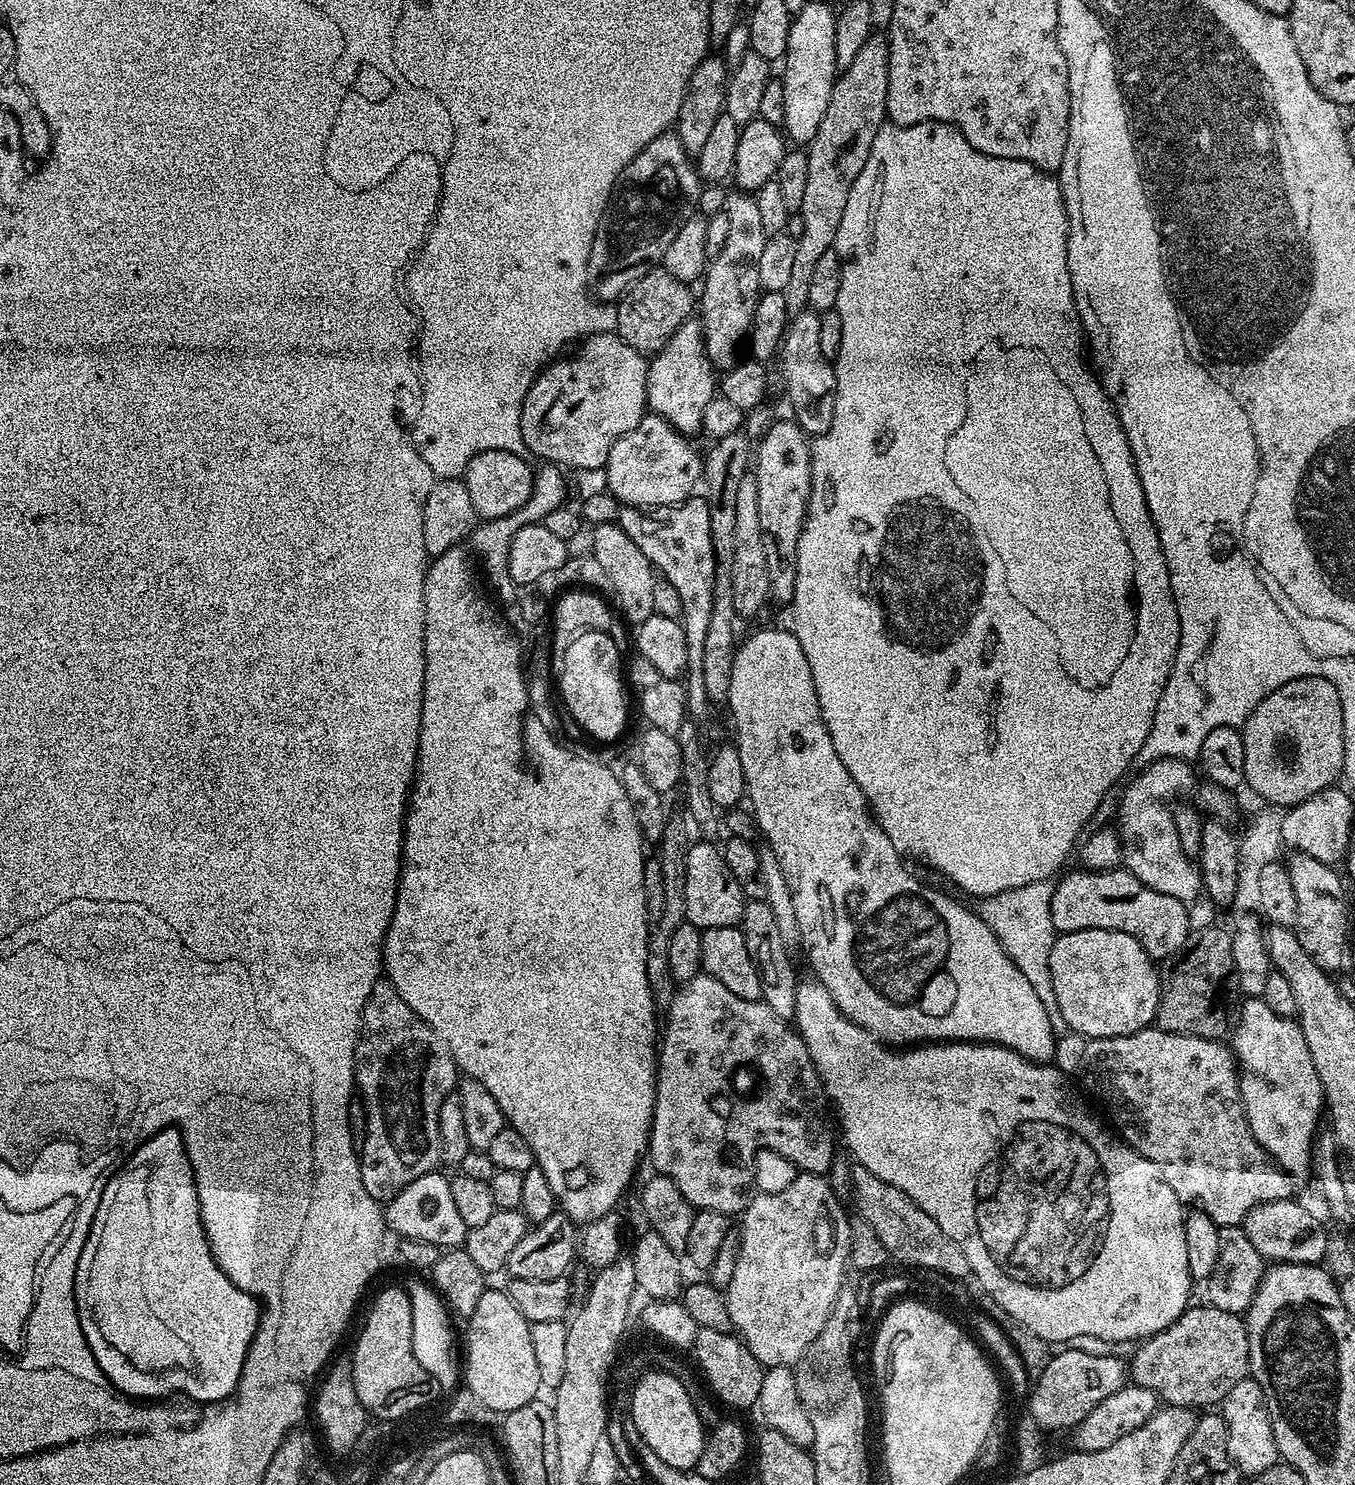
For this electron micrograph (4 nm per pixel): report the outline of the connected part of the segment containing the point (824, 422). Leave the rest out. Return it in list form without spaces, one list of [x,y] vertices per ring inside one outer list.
[[[806,310],[791,317],[784,333],[784,343],[778,353],[784,368],[786,390],[795,418],[800,428],[810,436],[824,435],[833,421],[836,401],[836,369],[833,361],[822,354],[821,313]]]

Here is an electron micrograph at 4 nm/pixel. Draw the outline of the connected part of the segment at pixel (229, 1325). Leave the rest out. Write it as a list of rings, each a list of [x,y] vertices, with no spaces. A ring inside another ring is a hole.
[[[169,1126],[151,1136],[124,1167],[108,1177],[100,1197],[104,1204],[120,1204],[120,1280],[112,1284],[112,1292],[116,1292],[112,1300],[120,1308],[116,1312],[88,1312],[88,1340],[96,1348],[100,1364],[125,1391],[139,1393],[147,1400],[172,1388],[184,1388],[184,1392],[200,1396],[209,1406],[227,1401],[240,1381],[246,1354],[253,1347],[252,1339],[260,1324],[262,1328],[262,1309],[214,1262],[202,1226],[184,1133]]]

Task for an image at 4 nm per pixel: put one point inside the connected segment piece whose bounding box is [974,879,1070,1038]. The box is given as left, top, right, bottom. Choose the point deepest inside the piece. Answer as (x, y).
(1021, 918)

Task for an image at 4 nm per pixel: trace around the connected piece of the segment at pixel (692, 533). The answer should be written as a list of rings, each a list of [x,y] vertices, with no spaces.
[[[689,498],[673,507],[661,507],[645,510],[638,507],[621,507],[618,523],[630,538],[634,538],[634,543],[642,554],[652,564],[653,569],[663,579],[670,582],[670,586],[678,589],[679,596],[682,597],[682,614],[679,622],[682,630],[686,634],[686,666],[688,670],[684,675],[685,692],[687,694],[687,717],[698,726],[704,726],[710,718],[712,710],[711,701],[706,694],[706,686],[703,685],[702,675],[702,649],[706,646],[706,634],[710,627],[710,614],[714,610],[714,578],[716,577],[716,555],[714,554],[714,542],[710,532],[710,510],[707,499]]]

